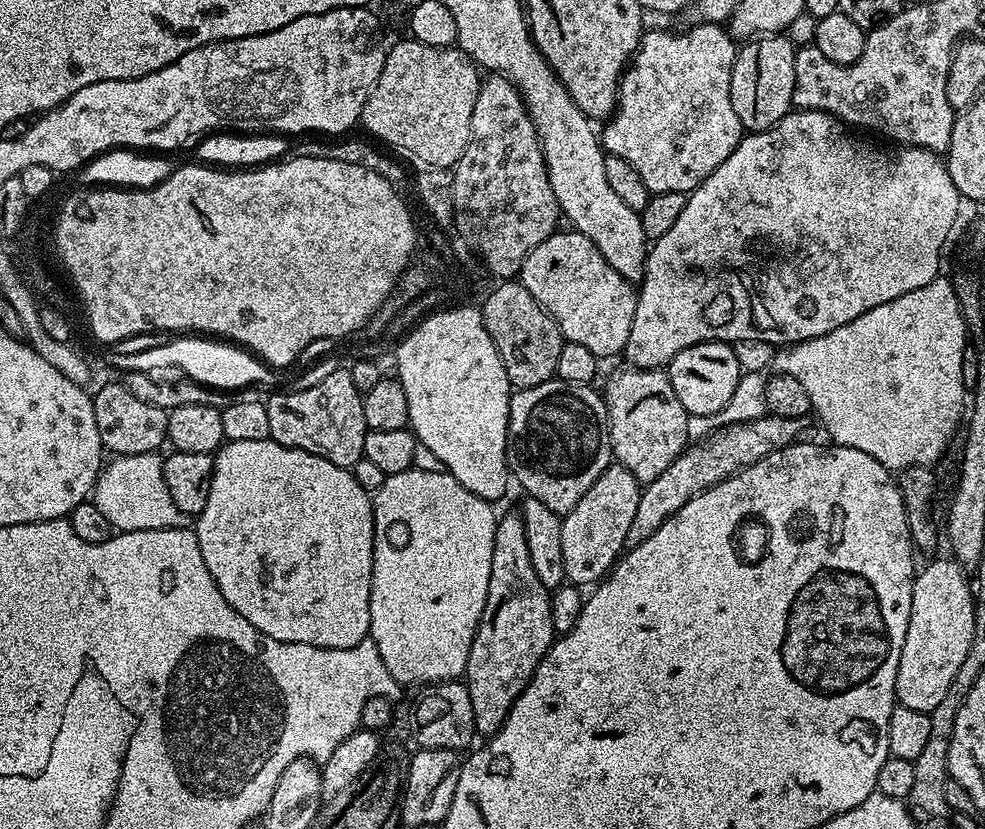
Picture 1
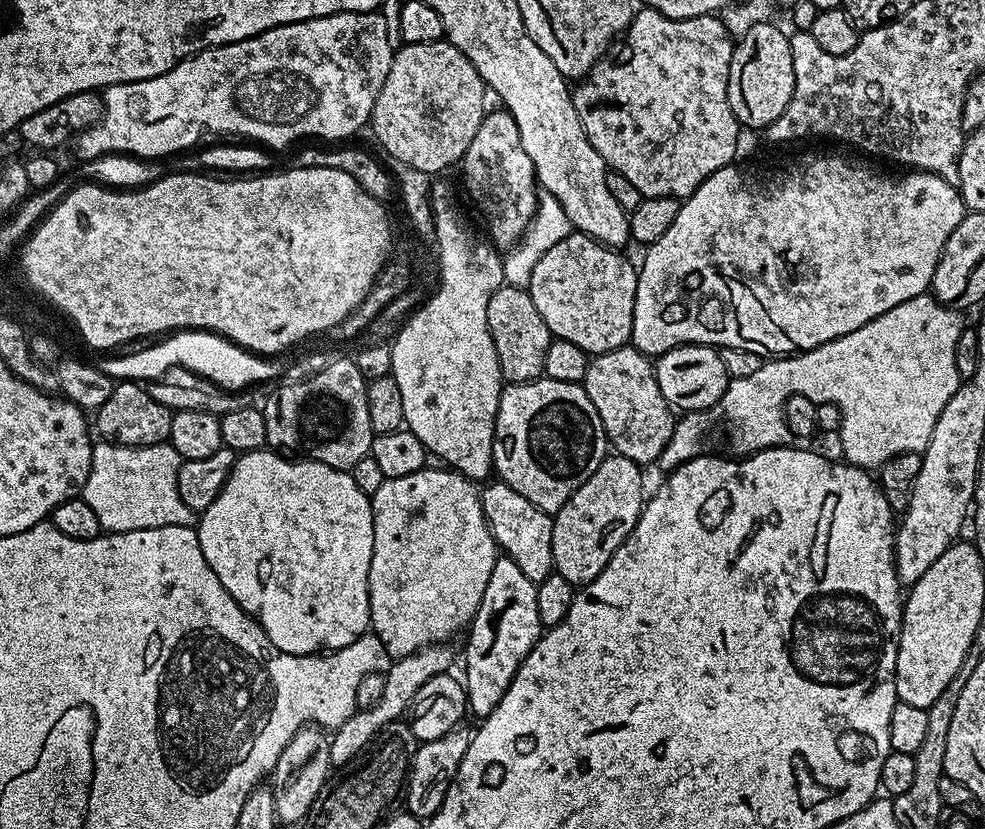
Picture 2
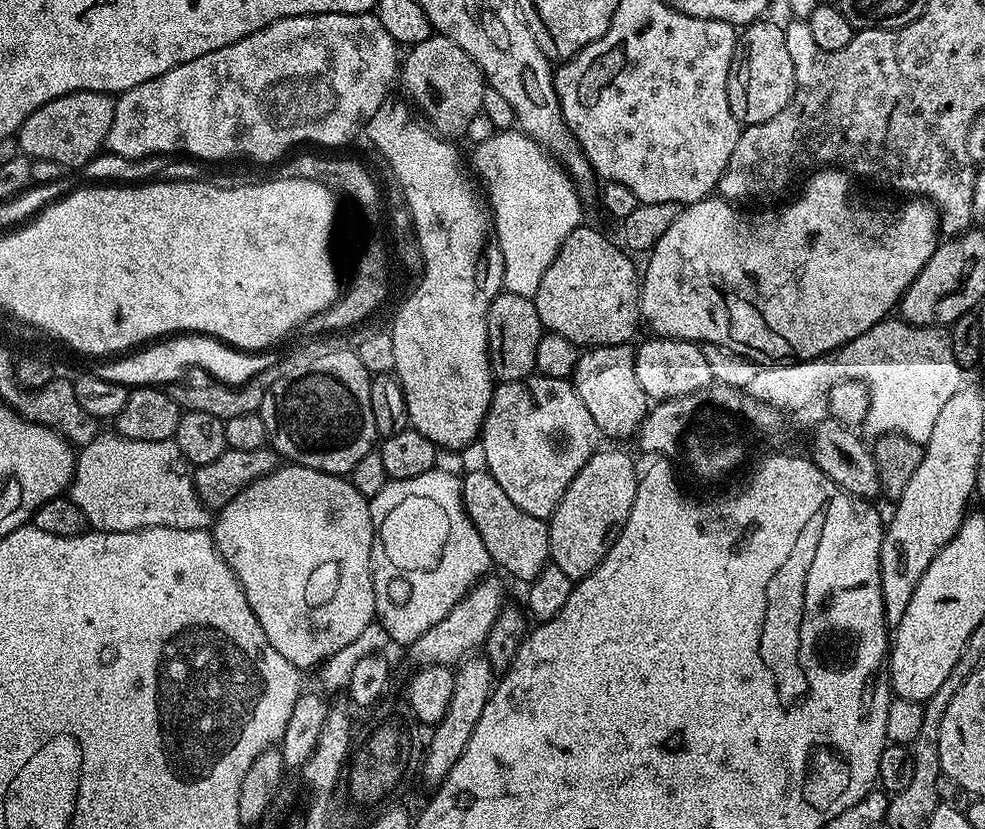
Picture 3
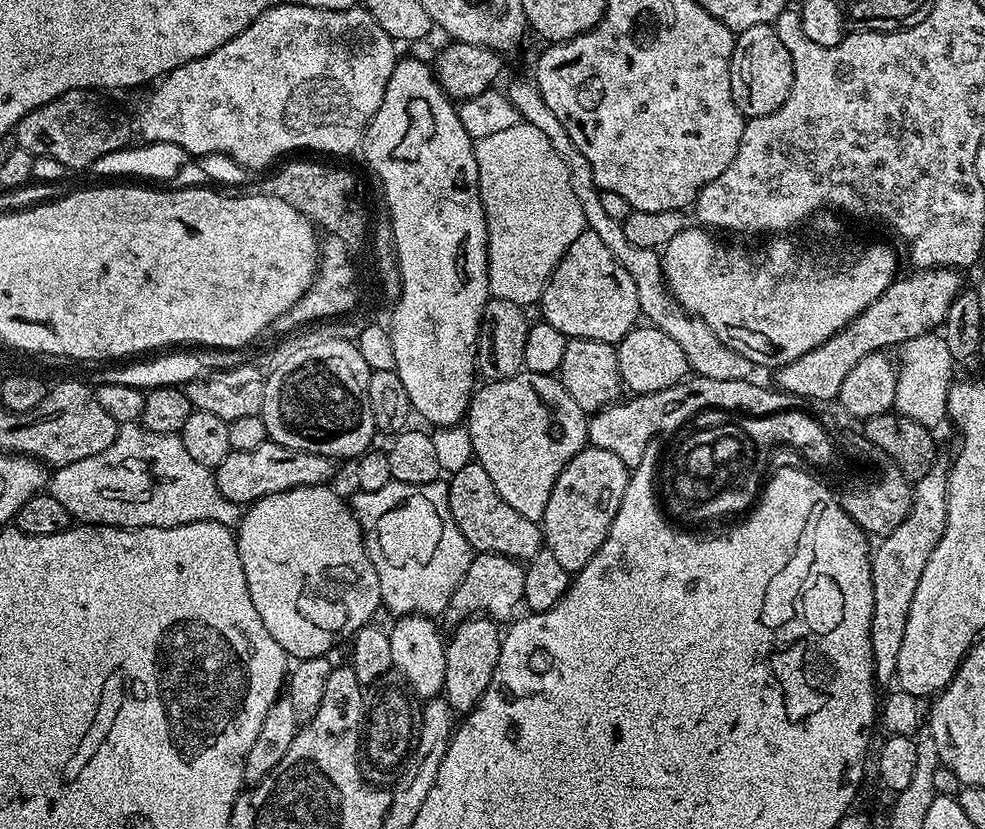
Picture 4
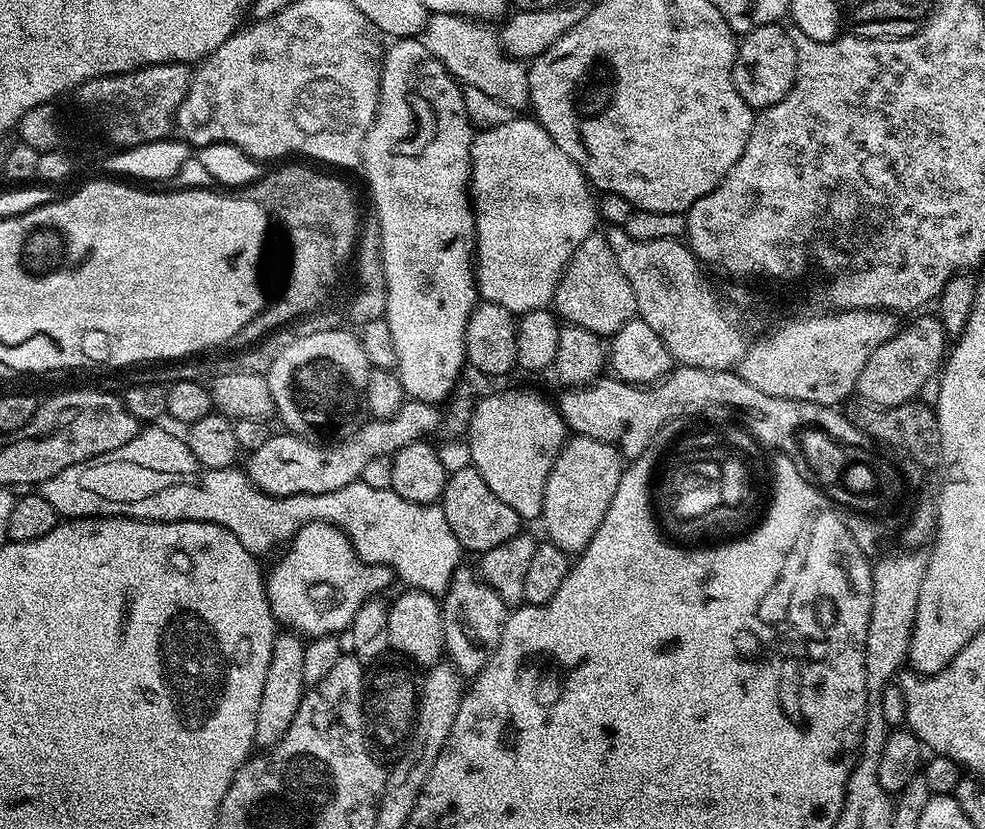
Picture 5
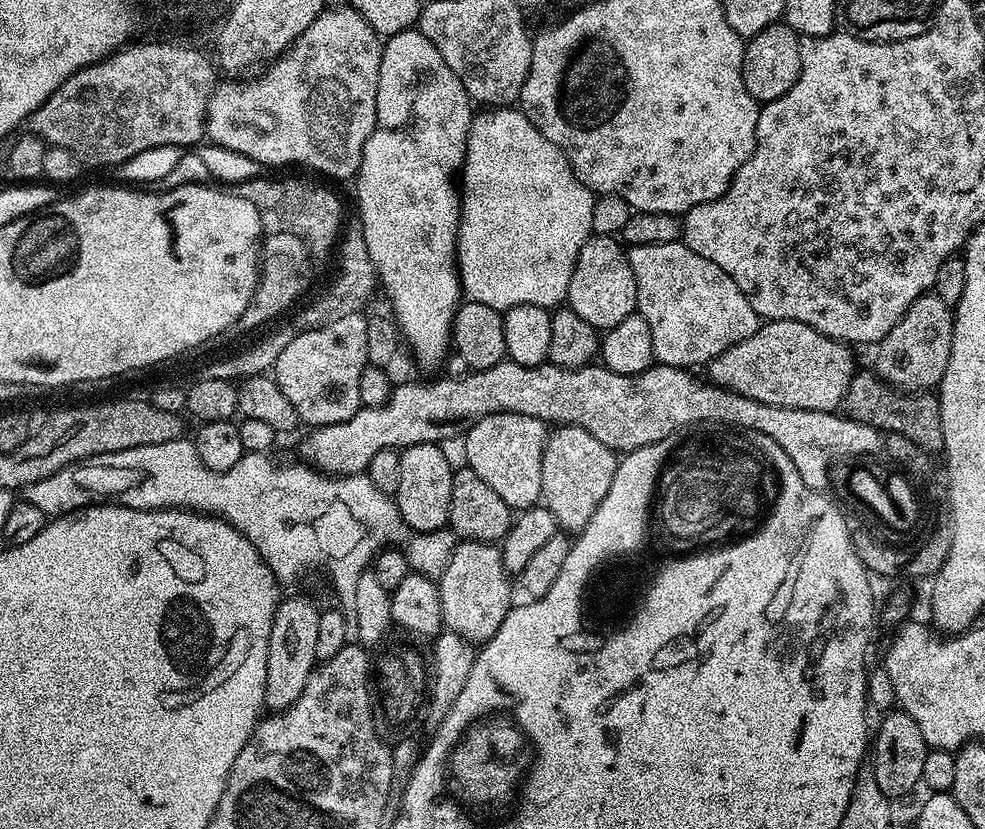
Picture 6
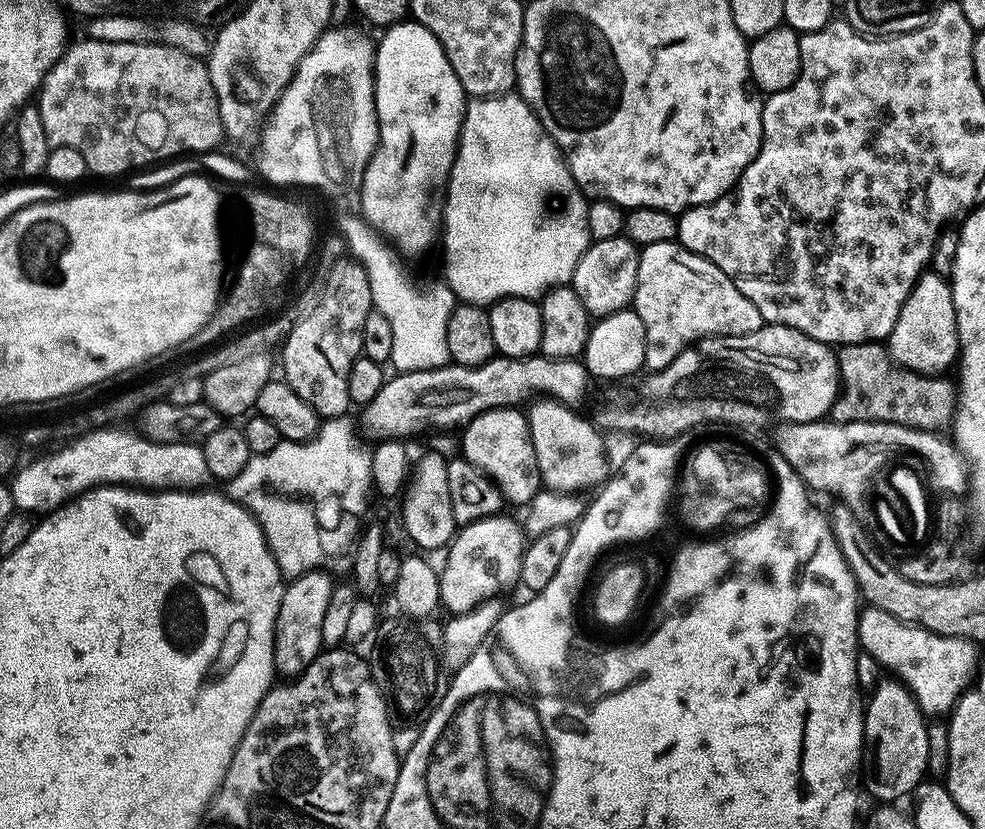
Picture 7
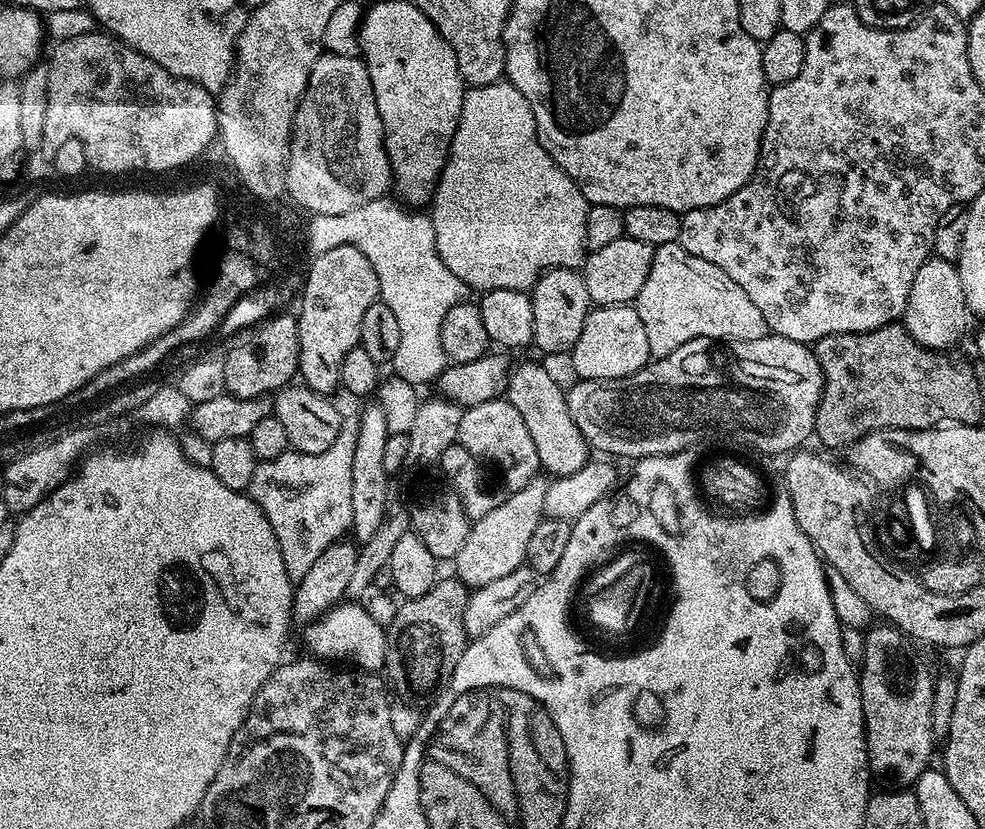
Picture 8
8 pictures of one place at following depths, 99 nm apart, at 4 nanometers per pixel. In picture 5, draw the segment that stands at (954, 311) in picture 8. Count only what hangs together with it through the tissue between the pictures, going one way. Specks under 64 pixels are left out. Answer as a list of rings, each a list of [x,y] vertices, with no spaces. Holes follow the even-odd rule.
[[[935,315],[919,316],[915,317],[917,320],[913,324],[908,324],[905,328],[903,325],[894,334],[894,338],[882,342],[882,346],[878,346],[878,350],[874,350],[874,354],[870,354],[870,358],[866,358],[866,366],[862,366],[862,374],[858,374],[855,391],[855,395],[863,403],[874,404],[877,408],[889,408],[890,406],[898,406],[899,404],[915,401],[919,397],[916,395],[920,392],[920,383],[931,374],[932,368],[939,369],[941,367],[942,361],[946,356],[944,328]]]

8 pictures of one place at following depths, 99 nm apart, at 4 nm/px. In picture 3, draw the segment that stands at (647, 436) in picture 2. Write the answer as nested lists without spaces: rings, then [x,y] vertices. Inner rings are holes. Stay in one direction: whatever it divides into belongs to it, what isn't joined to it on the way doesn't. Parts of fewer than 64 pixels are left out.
[[[631,343],[588,348],[577,355],[570,377],[572,387],[578,398],[582,398],[586,410],[590,410],[590,418],[594,418],[597,429],[616,440],[624,440],[630,435],[633,437],[650,411],[648,395],[642,386],[638,386],[638,378],[634,374],[635,357]]]

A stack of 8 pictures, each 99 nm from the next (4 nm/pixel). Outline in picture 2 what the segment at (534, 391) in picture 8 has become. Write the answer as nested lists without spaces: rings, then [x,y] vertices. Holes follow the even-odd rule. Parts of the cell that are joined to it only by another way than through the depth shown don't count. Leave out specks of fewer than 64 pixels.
[[[609,454],[604,461],[570,494],[570,498],[552,516],[554,526],[554,572],[566,582],[589,584],[610,562],[614,550],[636,528],[646,503],[641,465],[619,454]]]

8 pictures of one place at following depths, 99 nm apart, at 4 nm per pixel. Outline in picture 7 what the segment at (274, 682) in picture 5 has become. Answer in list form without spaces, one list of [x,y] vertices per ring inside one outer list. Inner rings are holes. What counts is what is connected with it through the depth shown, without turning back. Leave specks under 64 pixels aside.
[[[324,570],[307,572],[289,579],[284,585],[282,606],[278,606],[276,629],[274,630],[274,662],[281,677],[301,676],[310,662],[319,656],[325,647],[322,640],[322,621],[325,620],[326,606],[330,603],[334,580]]]

